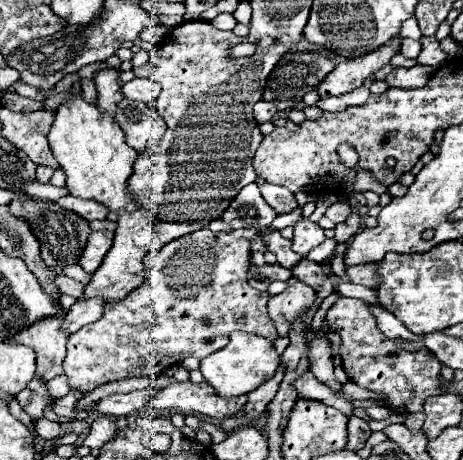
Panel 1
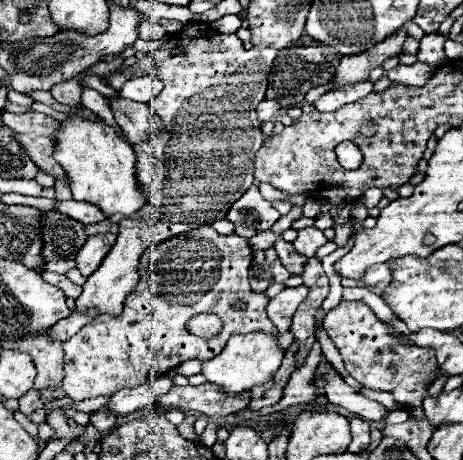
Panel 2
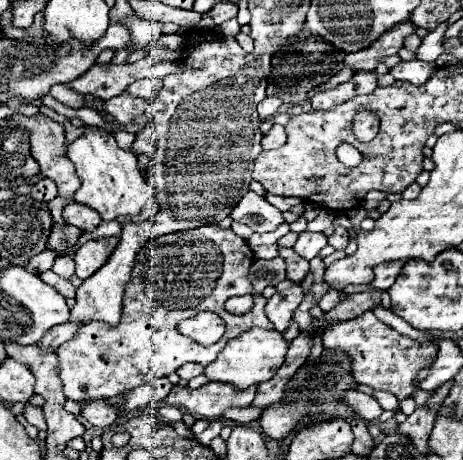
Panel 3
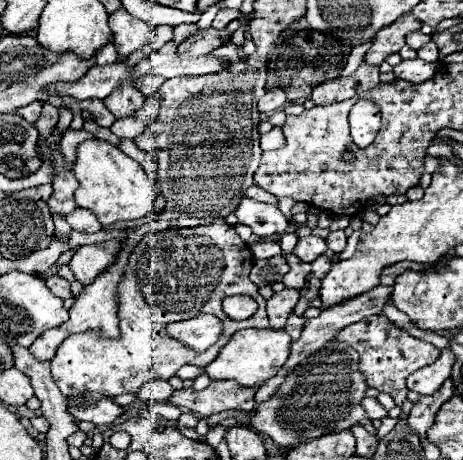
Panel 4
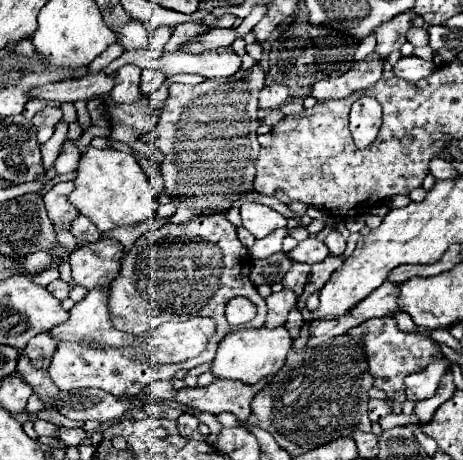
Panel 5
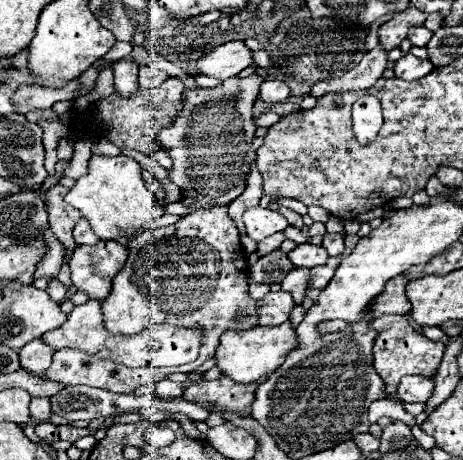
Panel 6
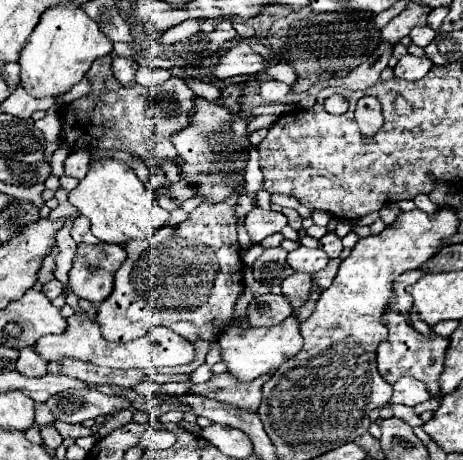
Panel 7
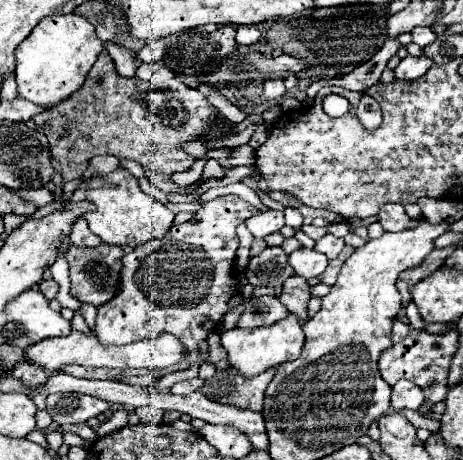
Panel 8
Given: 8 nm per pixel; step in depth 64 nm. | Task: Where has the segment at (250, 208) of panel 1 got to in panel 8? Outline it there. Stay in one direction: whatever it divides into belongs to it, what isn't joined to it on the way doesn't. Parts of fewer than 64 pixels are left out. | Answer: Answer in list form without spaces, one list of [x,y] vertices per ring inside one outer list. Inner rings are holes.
[[[276,210],[256,212],[254,216],[250,216],[246,220],[246,226],[254,238],[266,238],[268,234],[280,232],[280,228],[284,226],[284,214],[276,212]]]

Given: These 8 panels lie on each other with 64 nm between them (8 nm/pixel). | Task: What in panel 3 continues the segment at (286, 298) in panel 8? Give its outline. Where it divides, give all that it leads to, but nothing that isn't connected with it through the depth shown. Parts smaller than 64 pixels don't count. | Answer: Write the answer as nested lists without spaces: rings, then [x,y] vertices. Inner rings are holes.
[[[278,246],[278,254],[280,258],[284,258],[286,262],[286,272],[288,272],[288,278],[294,280],[294,282],[302,282],[304,276],[308,274],[308,260],[304,260],[302,256],[298,256],[294,252],[294,248],[284,248],[284,246]]]

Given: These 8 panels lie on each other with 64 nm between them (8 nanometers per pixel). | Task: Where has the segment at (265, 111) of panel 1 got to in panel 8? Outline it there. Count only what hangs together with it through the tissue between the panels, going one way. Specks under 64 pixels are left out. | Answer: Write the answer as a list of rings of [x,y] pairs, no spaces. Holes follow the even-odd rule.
[[[266,80],[264,88],[262,88],[262,96],[266,100],[278,100],[286,94],[286,86],[282,80]]]

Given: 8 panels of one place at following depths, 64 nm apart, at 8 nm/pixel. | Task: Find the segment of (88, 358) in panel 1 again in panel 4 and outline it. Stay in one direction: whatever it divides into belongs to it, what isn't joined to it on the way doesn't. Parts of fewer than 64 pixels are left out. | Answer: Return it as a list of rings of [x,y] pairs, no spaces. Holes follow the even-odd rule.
[[[224,220],[146,236],[130,254],[130,264],[118,286],[120,336],[106,338],[102,332],[68,336],[52,360],[52,376],[58,382],[58,388],[64,396],[70,396],[72,390],[92,390],[104,396],[138,392],[140,386],[150,380],[174,376],[184,364],[208,366],[238,330],[268,328],[266,300],[248,278],[252,264],[254,256],[250,248]],[[136,276],[140,276],[140,280],[136,280]],[[234,294],[248,294],[258,302],[256,314],[246,318],[246,322],[232,320],[222,310],[222,300]],[[200,312],[214,314],[224,322],[220,340],[208,352],[196,352],[166,334],[166,324],[192,318]]]

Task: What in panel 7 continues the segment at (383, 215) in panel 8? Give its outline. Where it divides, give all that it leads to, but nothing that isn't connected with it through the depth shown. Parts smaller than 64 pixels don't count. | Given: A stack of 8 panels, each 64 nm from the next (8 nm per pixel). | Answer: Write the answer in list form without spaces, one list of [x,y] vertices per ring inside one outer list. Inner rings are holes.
[[[386,204],[382,210],[380,210],[380,218],[384,220],[384,224],[392,224],[394,220],[396,220],[396,216],[400,214],[400,208],[398,208],[398,204]]]

